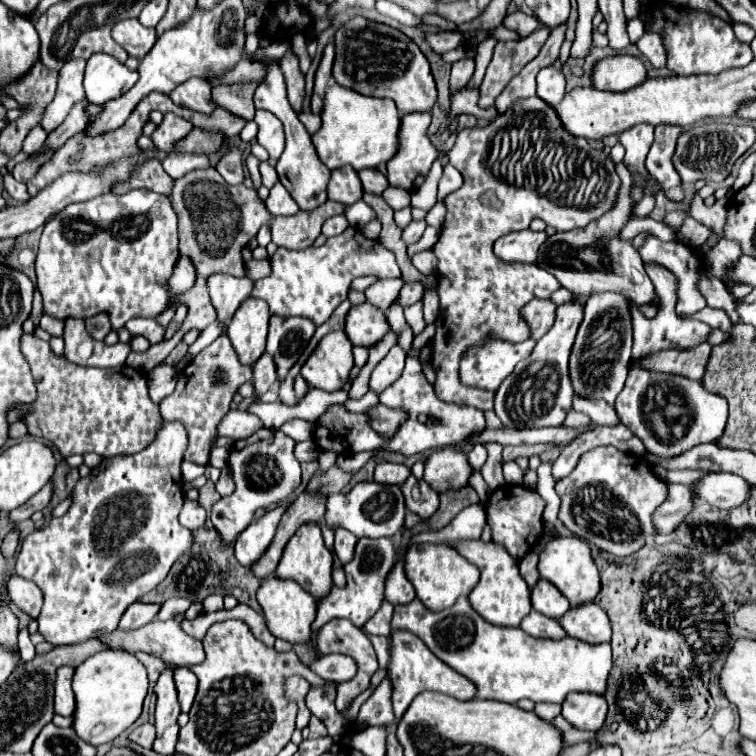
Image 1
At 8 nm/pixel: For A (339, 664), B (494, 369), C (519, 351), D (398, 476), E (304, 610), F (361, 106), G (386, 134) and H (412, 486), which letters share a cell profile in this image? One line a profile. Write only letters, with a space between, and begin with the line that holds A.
A
B C
D
E
F G
H

